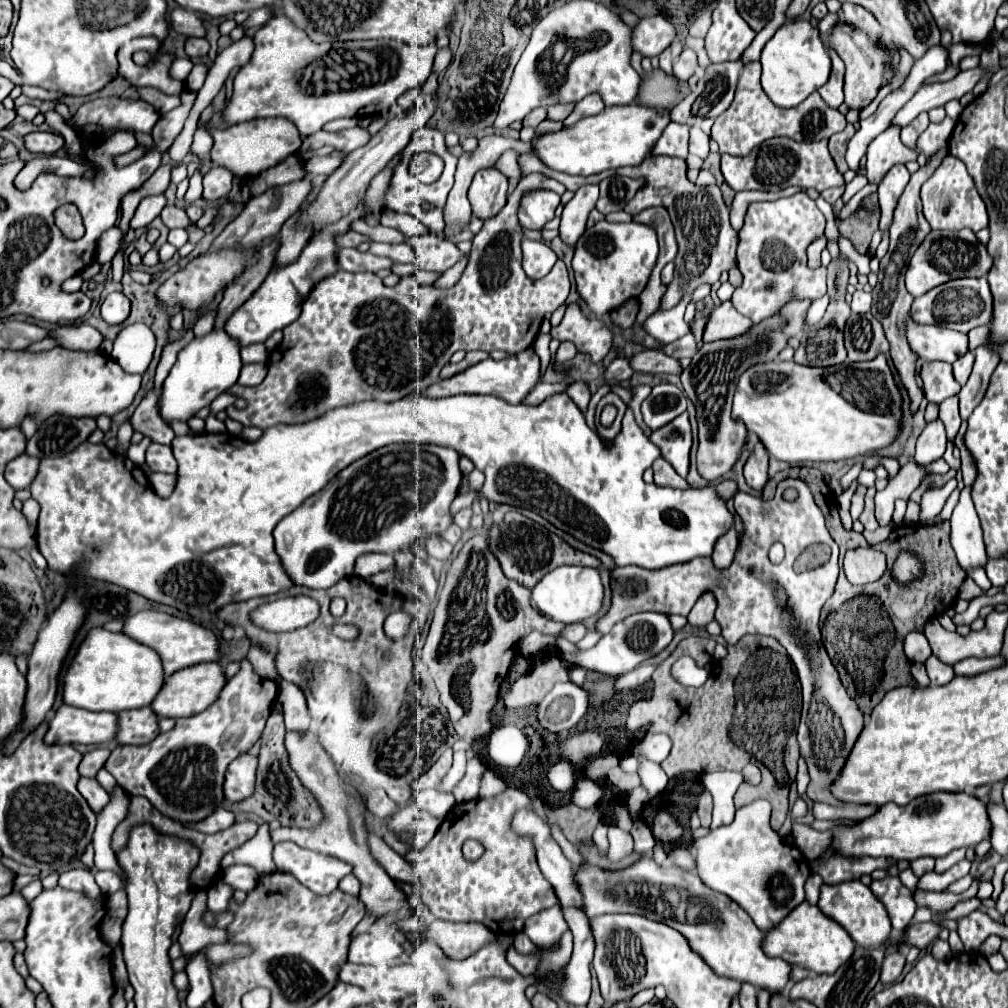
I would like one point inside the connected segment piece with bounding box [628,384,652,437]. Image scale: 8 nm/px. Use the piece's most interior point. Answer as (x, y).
(639, 393)

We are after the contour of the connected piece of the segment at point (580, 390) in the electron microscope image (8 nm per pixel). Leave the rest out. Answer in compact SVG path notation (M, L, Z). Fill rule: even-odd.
M579 380L579 382L573 382L569 388L567 388L567 394L569 398L579 406L581 412L587 412L587 404L591 400L591 392L589 392L589 384L585 380Z

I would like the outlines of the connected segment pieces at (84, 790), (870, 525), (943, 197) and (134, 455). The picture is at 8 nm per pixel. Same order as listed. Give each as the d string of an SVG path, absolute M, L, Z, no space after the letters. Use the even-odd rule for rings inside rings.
M79 778L77 790L83 794L83 798L89 802L89 806L95 812L99 812L109 800L109 794L105 792L105 788L95 778Z
M867 488L867 494L865 494L865 510L863 510L863 516L859 518L861 524L865 526L865 530L877 530L879 524L877 524L877 518L875 518L875 508L873 508L873 496L875 496L875 488Z
M947 156L935 170L935 174L923 184L921 200L923 200L923 214L931 230L971 228L973 232L979 232L981 228L987 226L987 208L965 170L965 164L953 156Z
M145 436L139 444L131 444L127 457L137 466L141 466L145 463L145 452L151 443L151 438Z

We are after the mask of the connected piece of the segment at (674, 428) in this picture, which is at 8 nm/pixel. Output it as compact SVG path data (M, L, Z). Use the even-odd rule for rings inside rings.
M683 412L681 416L677 416L667 426L655 430L649 440L661 448L661 456L667 462L671 462L671 466L677 470L677 474L687 478L687 474L689 474L689 452L693 446L689 414Z

